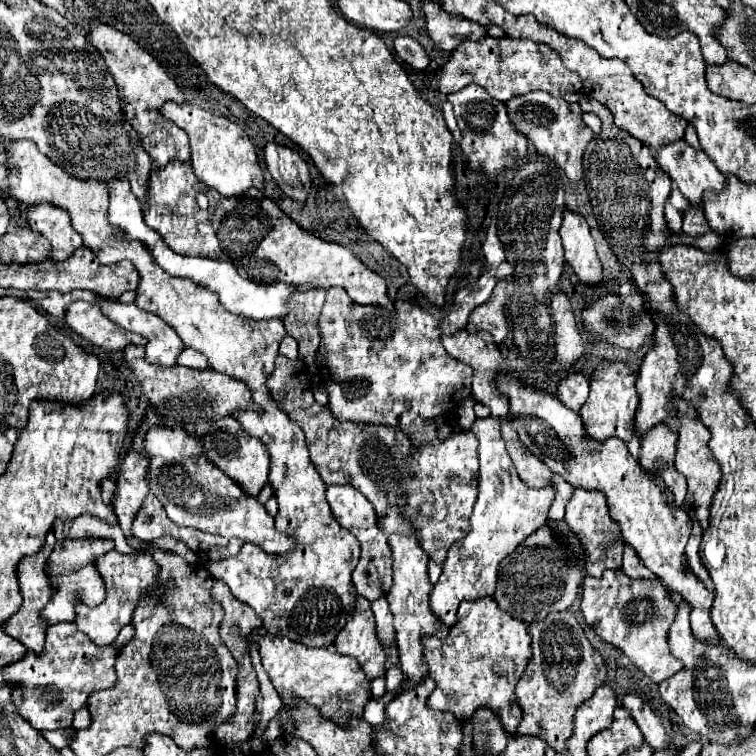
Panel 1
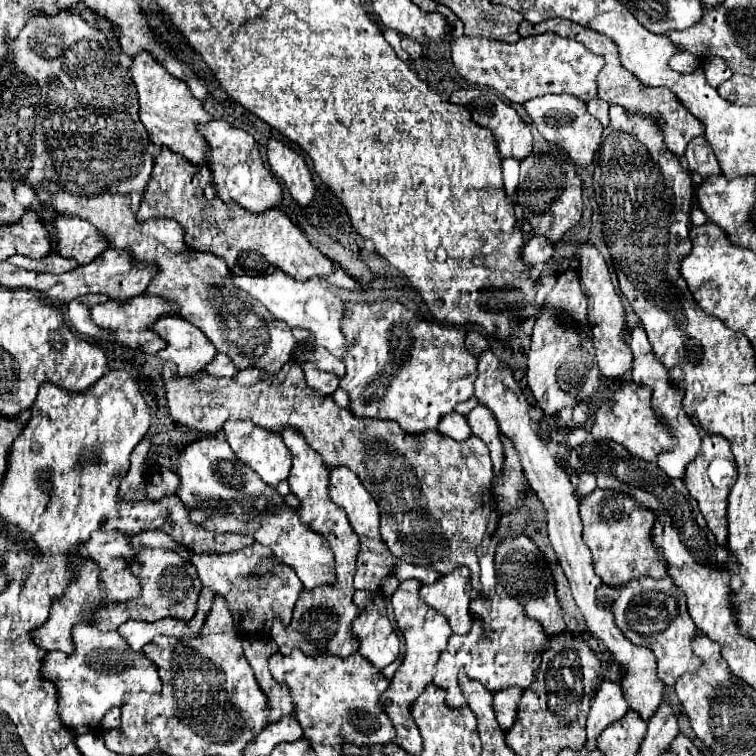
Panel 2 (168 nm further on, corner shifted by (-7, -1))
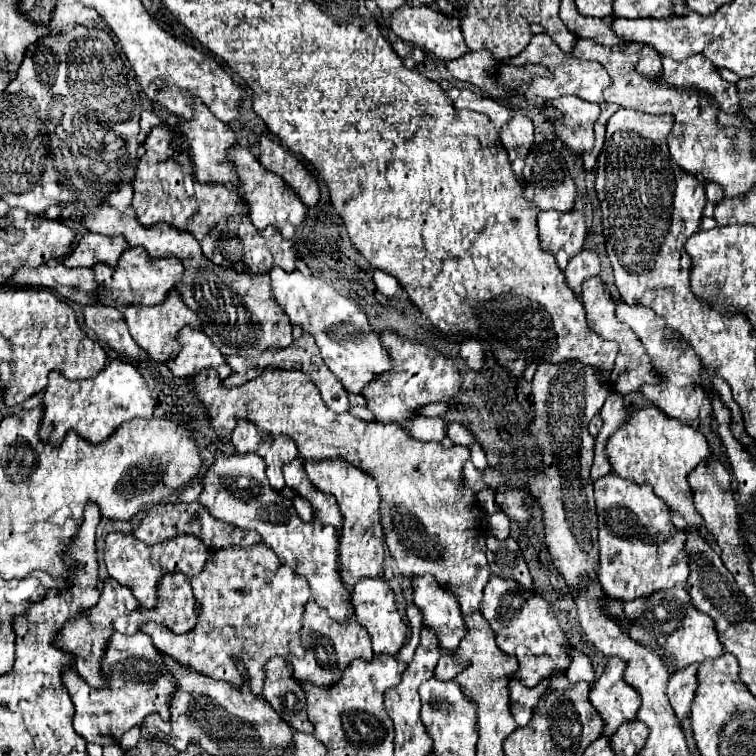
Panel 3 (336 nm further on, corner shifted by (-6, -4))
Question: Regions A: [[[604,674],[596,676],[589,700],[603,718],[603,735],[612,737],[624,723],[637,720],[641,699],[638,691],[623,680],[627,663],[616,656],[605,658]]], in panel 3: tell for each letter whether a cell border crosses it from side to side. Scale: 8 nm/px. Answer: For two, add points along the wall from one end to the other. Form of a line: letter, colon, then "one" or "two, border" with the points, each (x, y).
A: one

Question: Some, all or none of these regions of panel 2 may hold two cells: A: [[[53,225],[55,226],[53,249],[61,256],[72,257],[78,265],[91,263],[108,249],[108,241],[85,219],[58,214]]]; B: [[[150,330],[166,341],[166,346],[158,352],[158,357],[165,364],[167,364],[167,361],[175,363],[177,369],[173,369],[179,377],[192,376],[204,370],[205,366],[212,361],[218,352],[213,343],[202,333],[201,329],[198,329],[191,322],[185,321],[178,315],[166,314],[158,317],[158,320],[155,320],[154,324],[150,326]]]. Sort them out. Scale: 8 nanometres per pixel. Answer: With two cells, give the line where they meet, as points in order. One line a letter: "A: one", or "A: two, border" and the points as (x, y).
A: one
B: one

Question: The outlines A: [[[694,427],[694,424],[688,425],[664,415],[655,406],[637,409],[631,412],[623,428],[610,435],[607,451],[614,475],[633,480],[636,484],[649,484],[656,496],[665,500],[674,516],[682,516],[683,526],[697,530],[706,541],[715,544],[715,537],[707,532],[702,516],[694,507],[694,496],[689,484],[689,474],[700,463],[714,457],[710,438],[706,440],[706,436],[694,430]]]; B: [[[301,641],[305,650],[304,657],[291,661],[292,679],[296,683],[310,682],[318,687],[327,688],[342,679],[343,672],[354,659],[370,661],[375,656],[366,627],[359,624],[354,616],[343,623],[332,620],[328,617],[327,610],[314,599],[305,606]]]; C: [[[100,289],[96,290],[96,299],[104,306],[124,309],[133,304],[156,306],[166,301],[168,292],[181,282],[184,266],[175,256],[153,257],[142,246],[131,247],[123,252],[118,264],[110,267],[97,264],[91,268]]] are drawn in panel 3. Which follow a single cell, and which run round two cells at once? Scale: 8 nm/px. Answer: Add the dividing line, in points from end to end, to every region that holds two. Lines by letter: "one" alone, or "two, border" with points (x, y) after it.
A: one
B: one
C: one

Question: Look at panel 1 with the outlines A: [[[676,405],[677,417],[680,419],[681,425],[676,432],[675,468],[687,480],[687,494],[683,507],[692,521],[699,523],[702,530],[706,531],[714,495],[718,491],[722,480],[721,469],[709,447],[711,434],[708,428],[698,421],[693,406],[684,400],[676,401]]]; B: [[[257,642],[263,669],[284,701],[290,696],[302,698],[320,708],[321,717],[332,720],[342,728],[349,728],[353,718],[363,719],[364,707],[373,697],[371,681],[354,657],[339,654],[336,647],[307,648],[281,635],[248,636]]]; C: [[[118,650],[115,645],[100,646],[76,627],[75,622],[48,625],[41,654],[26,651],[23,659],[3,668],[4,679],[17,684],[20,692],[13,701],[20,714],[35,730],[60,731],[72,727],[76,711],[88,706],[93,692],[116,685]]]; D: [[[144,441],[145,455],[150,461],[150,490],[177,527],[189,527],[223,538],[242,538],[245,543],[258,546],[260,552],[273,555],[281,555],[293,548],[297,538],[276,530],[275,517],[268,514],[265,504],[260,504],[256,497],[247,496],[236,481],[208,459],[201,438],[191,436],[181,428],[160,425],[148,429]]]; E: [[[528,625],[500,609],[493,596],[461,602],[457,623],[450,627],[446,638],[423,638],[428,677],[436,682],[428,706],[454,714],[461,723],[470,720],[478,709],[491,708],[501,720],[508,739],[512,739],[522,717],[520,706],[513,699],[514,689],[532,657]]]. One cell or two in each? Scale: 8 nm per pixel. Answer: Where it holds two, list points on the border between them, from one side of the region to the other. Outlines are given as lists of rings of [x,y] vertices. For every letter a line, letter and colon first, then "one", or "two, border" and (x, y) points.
A: one
B: one
C: one
D: one
E: one

